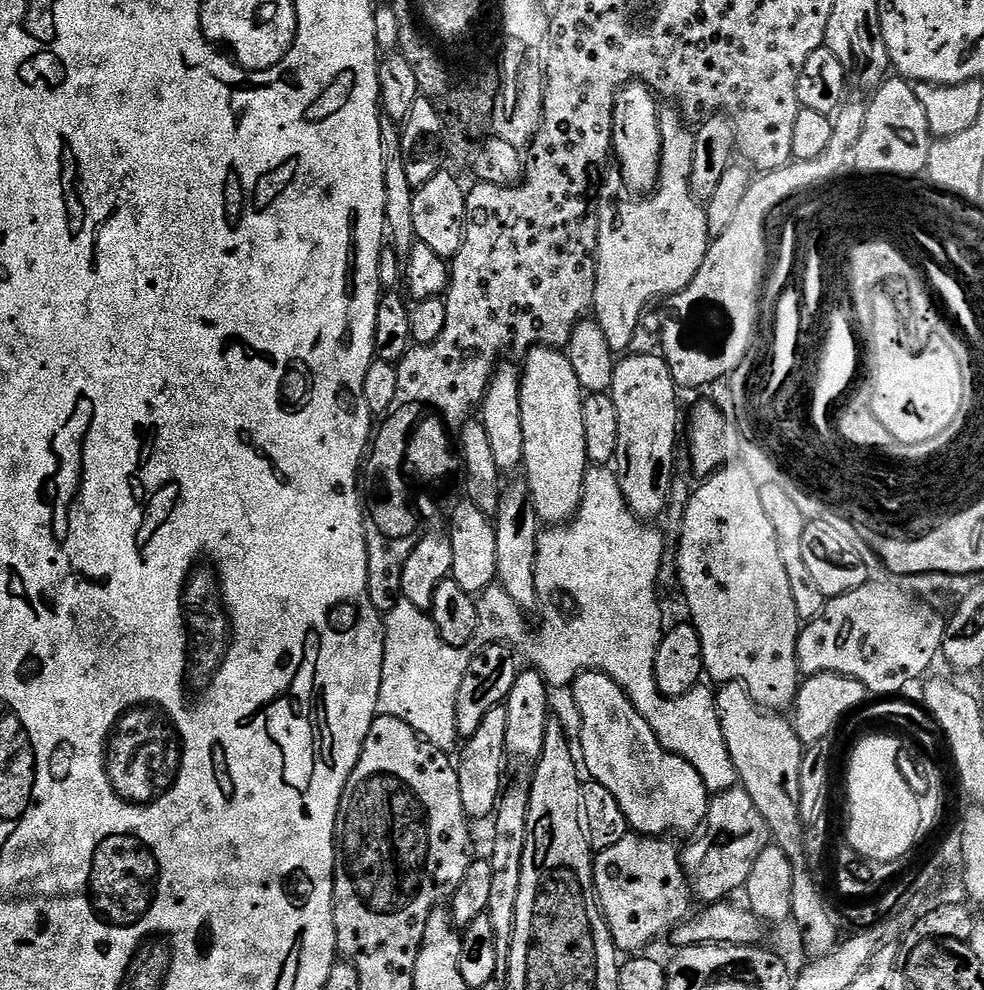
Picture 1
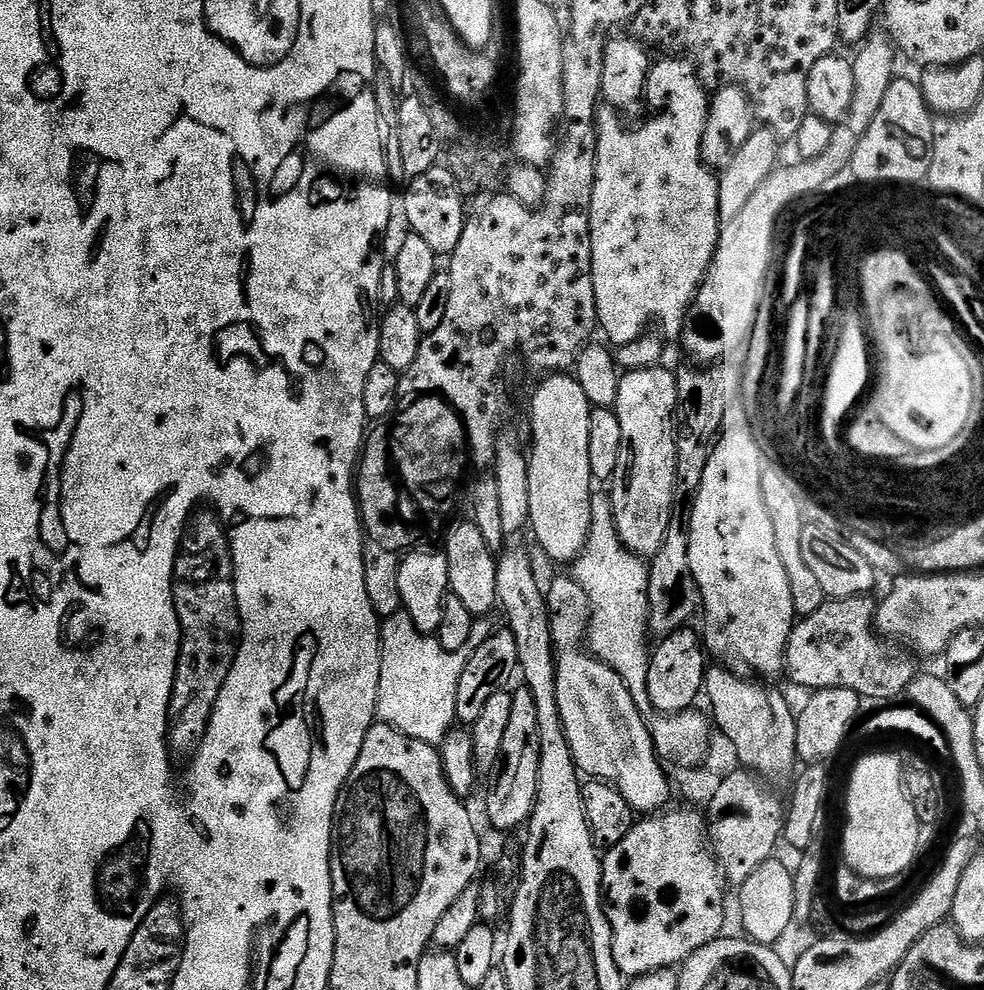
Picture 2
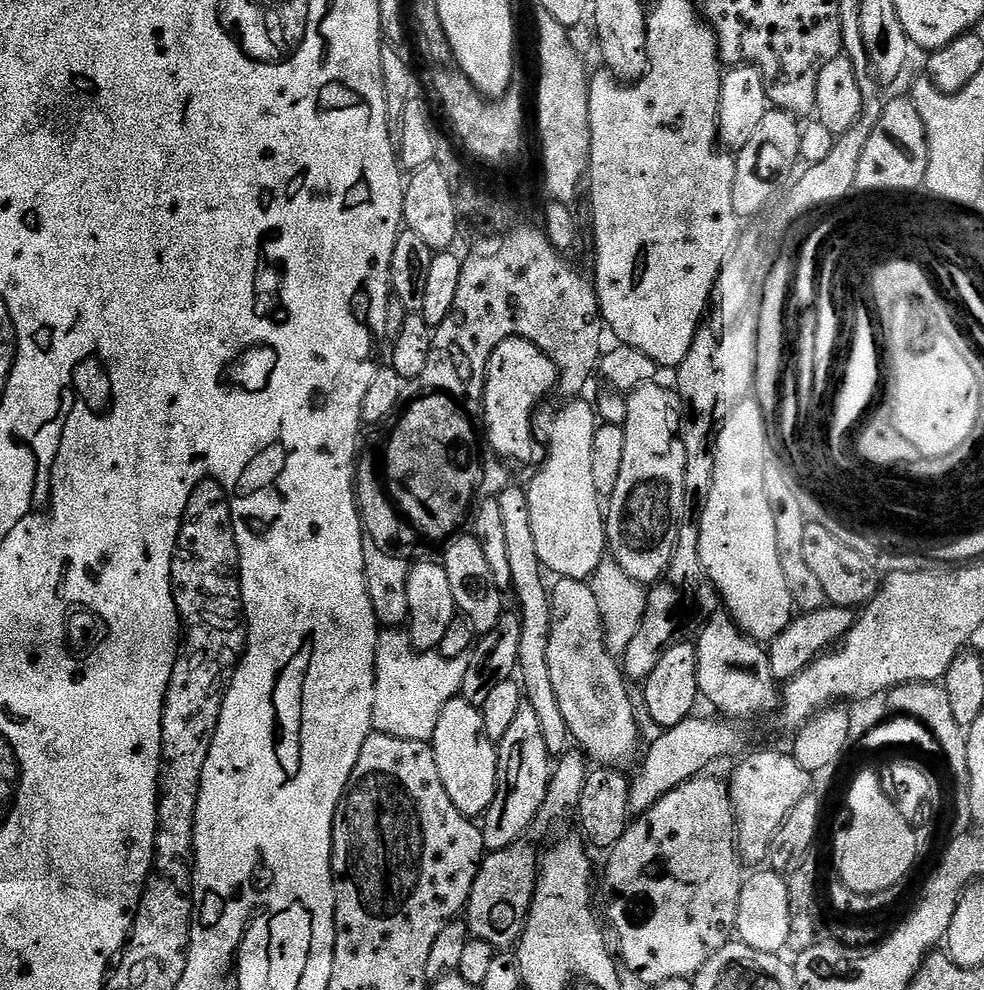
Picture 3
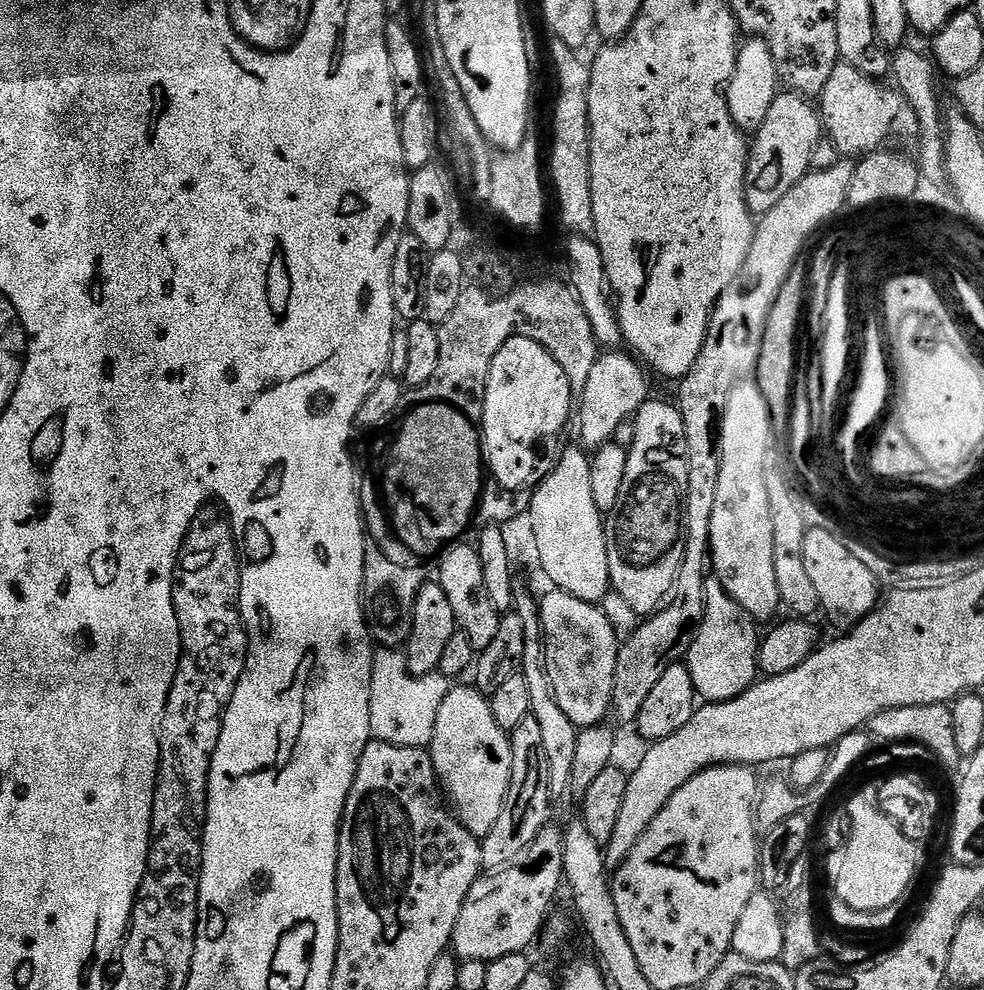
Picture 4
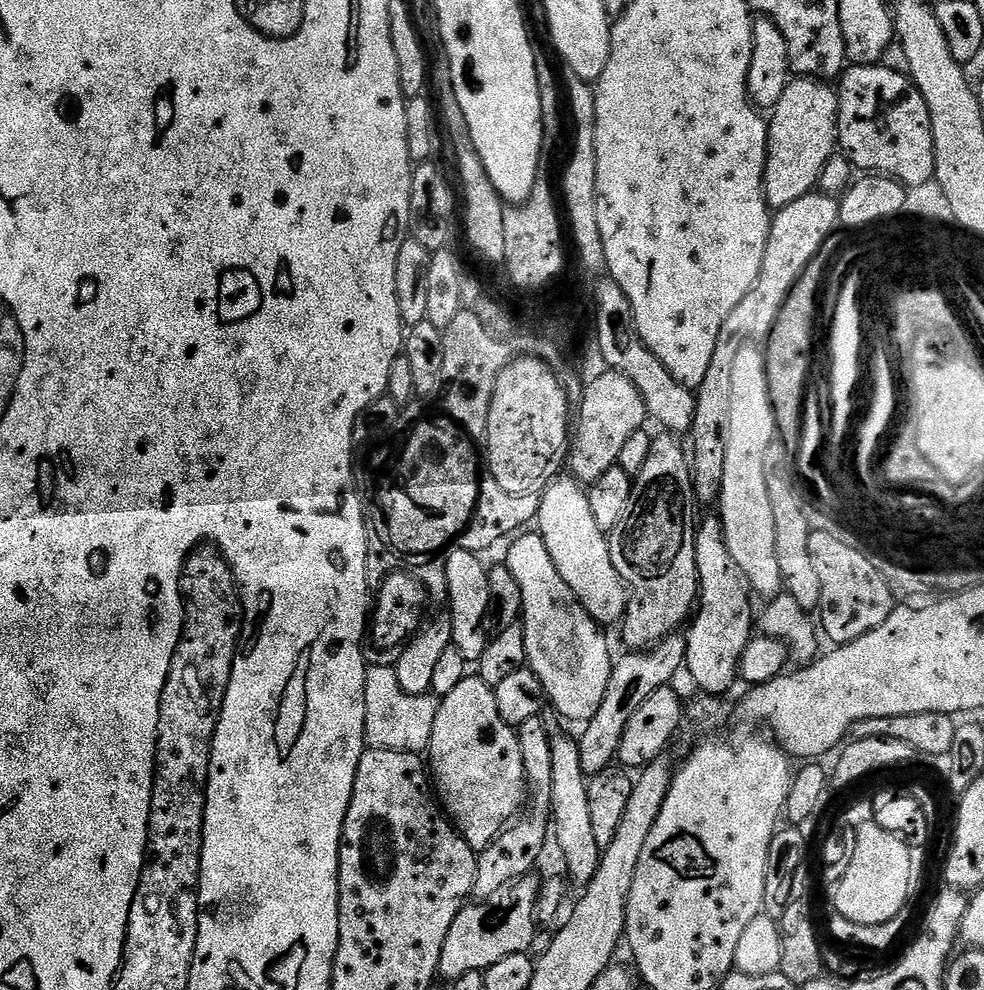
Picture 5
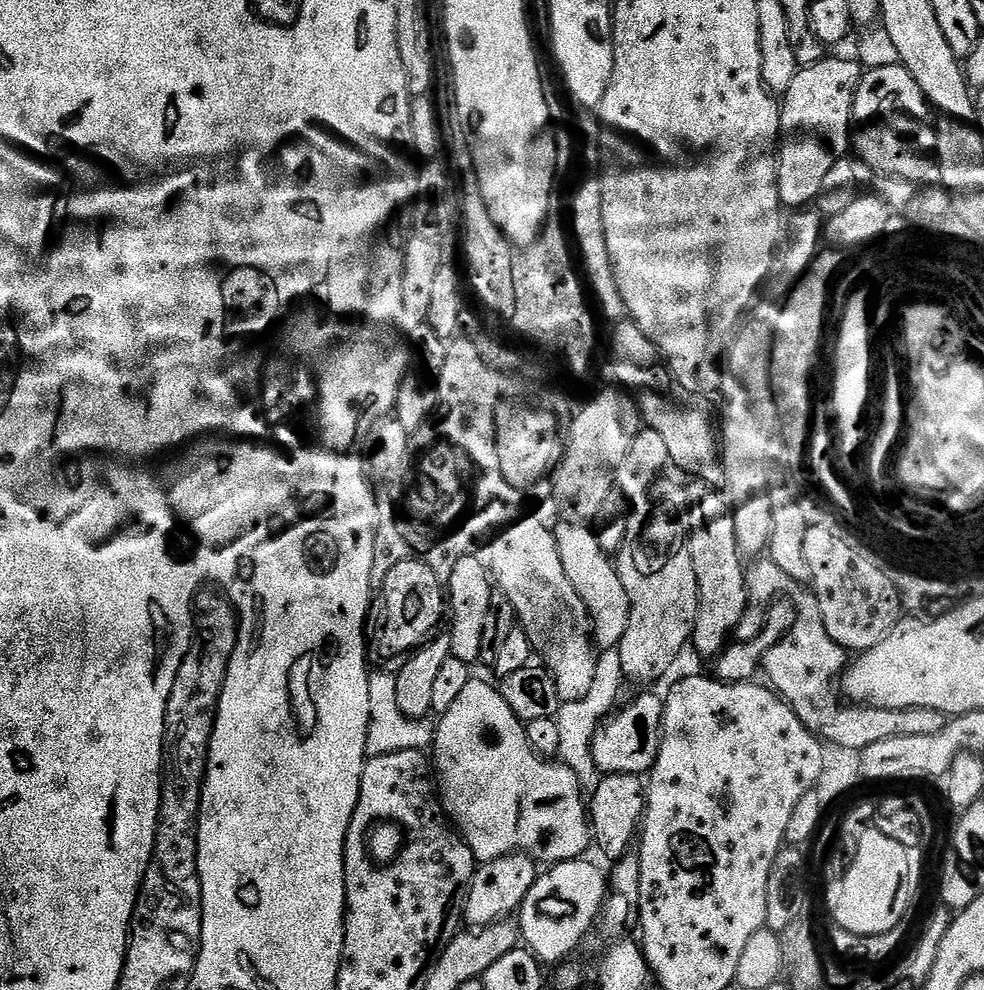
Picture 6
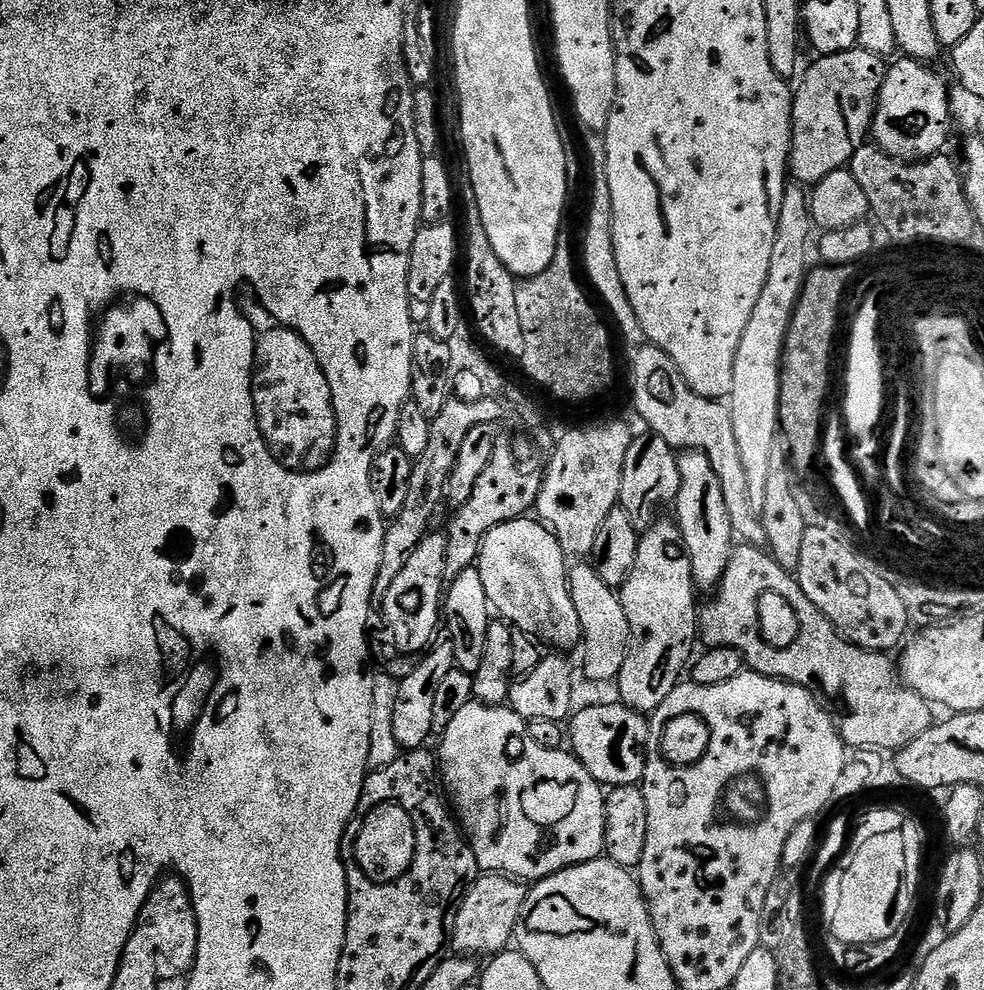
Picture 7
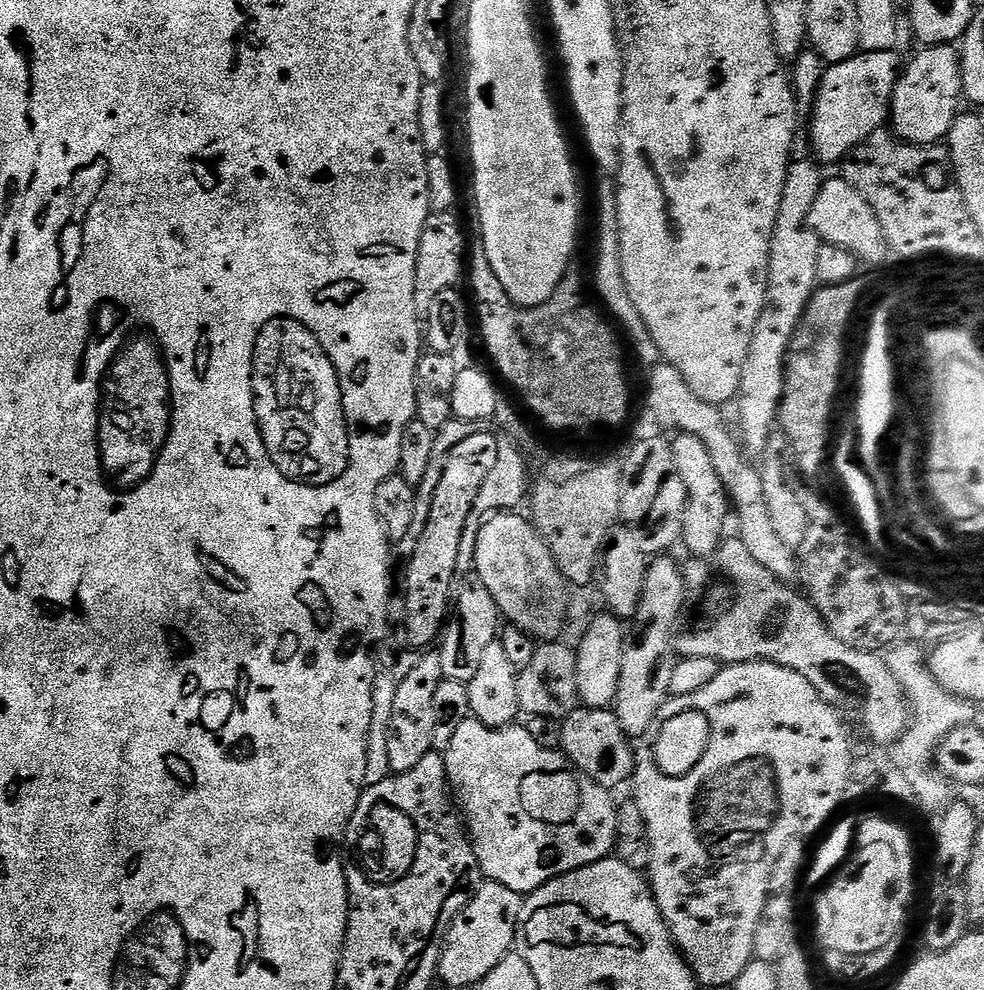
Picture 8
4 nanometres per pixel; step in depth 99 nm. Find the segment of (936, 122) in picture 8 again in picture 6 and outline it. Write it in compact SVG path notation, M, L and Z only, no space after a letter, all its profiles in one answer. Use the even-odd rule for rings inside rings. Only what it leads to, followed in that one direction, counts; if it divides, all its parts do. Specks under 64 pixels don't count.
M901 63L882 65L880 68L869 68L861 75L860 85L854 94L852 107L852 123L854 125L854 152L860 155L859 163L873 168L876 174L897 176L908 180L911 184L924 186L928 180L937 175L936 163L936 121L931 104L922 94L918 82Z

